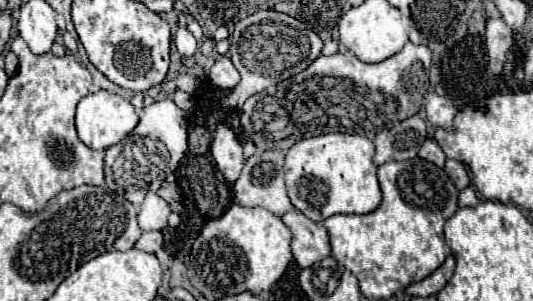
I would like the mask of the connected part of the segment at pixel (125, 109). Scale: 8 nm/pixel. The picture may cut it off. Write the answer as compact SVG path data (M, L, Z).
M106 90L92 92L92 94L84 96L76 108L78 136L92 150L106 150L106 148L118 144L136 128L136 124L138 124L138 114L134 110L134 106L130 104L130 100L126 100L124 96L114 94L114 92L106 92Z

